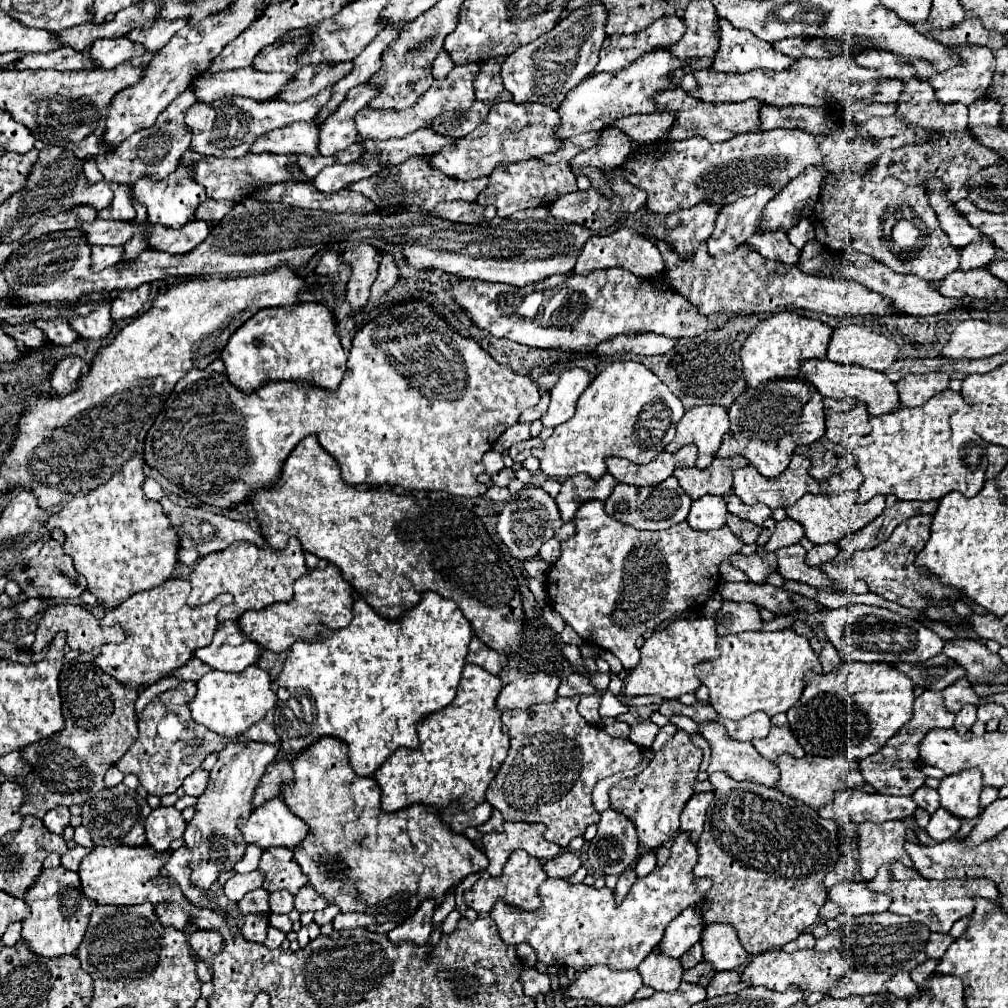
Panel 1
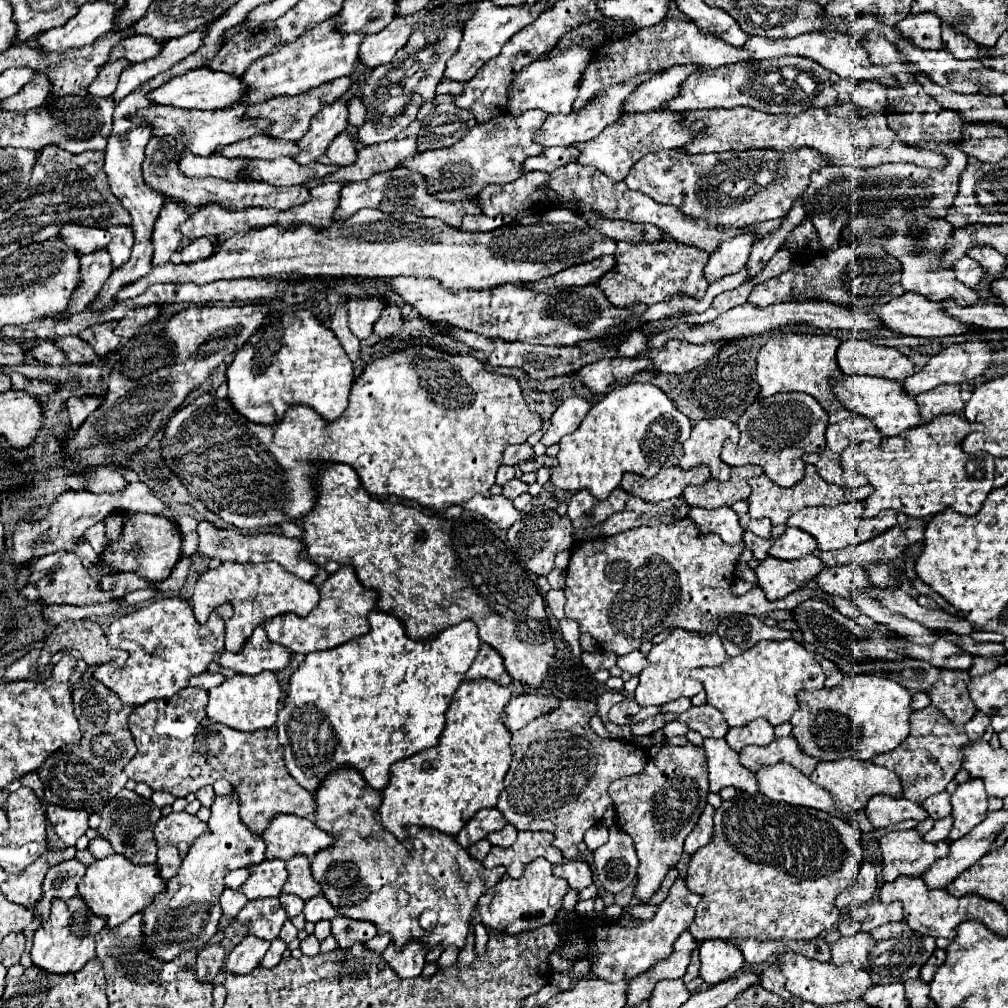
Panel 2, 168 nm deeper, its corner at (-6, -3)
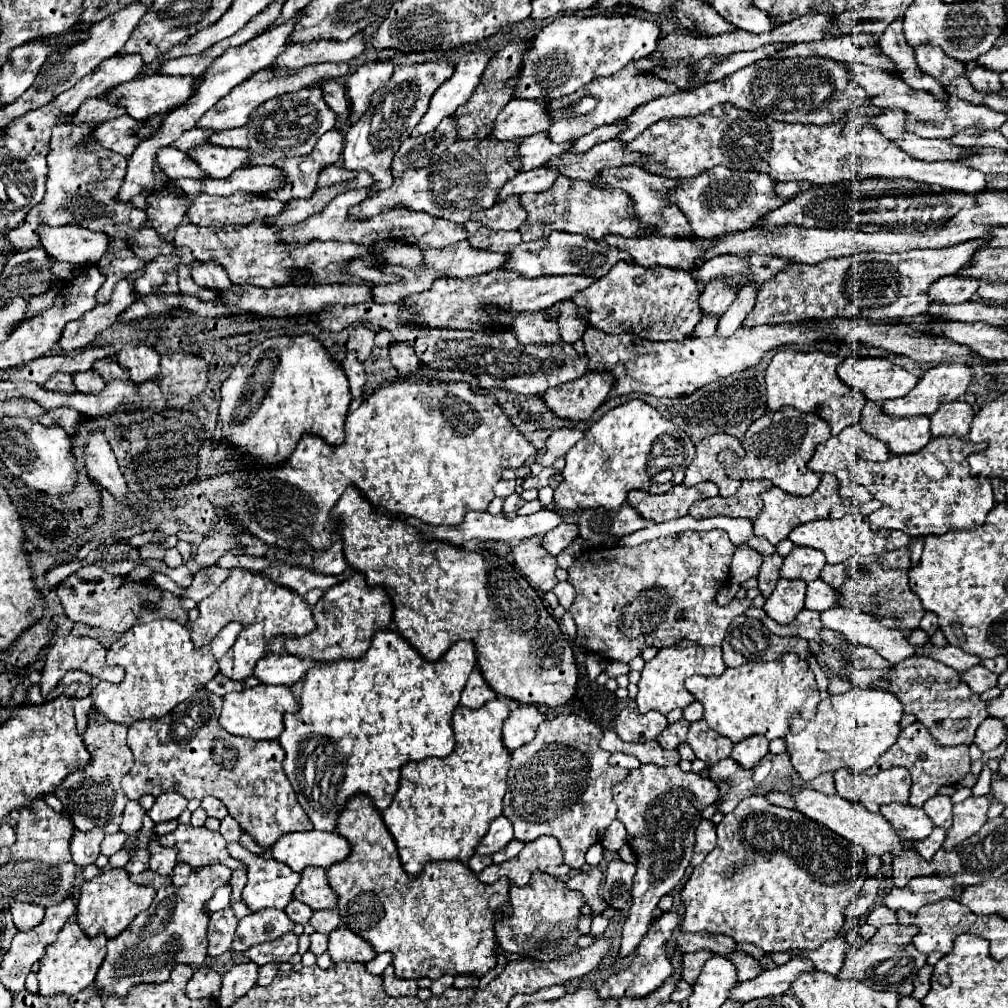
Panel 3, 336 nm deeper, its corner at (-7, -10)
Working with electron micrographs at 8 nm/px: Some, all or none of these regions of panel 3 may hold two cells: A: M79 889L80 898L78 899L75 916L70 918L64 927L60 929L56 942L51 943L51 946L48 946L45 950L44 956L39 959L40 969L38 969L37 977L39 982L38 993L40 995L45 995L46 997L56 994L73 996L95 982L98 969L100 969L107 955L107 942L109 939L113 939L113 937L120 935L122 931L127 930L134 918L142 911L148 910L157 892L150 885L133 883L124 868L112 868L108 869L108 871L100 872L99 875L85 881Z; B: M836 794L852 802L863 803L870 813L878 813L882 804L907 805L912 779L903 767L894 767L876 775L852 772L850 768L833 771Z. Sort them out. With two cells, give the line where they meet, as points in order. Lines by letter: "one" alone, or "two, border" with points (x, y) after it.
A: two, border (74, 917), (79, 926), (90, 936), (94, 937), (101, 932), (108, 939)
B: one

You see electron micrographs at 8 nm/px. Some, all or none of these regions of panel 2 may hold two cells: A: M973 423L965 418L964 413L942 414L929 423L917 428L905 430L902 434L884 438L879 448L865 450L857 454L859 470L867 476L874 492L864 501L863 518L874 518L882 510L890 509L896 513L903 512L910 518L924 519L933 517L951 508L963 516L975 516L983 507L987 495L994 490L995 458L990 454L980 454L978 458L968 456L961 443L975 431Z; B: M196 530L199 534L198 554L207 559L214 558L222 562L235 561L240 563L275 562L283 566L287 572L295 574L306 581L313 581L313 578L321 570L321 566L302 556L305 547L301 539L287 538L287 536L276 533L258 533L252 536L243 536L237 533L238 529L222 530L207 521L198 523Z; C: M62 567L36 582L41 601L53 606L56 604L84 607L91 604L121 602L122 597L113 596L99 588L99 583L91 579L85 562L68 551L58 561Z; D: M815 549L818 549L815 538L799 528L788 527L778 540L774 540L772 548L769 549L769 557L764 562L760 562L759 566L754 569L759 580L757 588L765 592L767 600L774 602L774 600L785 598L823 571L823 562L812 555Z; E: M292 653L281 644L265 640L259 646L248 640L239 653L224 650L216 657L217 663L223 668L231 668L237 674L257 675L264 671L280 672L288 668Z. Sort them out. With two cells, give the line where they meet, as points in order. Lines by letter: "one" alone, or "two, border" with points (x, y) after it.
A: one
B: one
C: one
D: two, border (811, 555), (784, 560), (769, 557)
E: one

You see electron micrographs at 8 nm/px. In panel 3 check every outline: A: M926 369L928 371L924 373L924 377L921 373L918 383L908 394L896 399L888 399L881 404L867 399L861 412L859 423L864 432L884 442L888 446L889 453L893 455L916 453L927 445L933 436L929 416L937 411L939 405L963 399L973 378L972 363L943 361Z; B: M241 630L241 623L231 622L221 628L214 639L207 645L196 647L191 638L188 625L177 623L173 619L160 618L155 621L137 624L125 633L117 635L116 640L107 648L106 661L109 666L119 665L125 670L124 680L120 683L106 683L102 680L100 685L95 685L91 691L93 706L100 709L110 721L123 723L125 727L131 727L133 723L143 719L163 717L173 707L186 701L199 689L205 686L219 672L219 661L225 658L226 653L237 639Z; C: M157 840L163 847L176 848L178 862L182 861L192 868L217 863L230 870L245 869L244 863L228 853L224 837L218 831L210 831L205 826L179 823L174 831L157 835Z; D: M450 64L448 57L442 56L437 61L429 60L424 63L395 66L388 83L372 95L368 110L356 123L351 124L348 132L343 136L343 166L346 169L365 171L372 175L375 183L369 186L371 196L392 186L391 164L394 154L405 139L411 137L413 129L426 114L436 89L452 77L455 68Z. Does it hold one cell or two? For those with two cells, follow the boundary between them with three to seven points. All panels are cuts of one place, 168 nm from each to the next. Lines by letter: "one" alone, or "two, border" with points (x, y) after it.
A: two, border (881, 404), (880, 407), (892, 416), (928, 416)
B: one
C: one
D: one

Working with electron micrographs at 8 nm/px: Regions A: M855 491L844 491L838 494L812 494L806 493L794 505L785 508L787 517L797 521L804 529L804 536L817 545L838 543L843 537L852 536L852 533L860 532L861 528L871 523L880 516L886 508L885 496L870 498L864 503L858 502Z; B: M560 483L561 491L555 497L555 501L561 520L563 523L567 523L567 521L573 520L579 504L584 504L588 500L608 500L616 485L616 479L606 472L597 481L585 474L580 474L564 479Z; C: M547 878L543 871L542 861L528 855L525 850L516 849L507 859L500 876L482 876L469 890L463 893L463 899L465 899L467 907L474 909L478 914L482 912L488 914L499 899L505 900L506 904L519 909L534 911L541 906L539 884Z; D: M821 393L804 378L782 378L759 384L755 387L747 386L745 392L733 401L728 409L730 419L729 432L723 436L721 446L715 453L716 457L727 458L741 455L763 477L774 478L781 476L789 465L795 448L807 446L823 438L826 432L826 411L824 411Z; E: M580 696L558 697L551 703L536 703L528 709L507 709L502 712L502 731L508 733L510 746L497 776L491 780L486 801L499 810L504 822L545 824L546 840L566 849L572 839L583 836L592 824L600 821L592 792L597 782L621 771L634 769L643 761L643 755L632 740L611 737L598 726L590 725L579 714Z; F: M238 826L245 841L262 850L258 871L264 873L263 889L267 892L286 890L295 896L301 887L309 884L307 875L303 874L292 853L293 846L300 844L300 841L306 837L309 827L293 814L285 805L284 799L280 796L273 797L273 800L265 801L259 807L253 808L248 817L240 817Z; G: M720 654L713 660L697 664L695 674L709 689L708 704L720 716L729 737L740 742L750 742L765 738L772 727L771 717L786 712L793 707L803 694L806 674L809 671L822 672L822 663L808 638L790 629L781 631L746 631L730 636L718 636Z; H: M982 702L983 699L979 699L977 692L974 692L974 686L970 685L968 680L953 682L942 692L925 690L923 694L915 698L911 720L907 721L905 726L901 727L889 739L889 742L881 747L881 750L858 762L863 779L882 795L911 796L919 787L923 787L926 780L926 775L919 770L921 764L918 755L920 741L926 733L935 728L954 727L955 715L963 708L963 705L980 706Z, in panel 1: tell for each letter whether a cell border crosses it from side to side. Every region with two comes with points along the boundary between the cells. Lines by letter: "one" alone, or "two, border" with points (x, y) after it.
A: one
B: one
C: one
D: one
E: one
F: two, border (292, 849), (276, 846), (262, 850)
G: two, border (769, 718), (763, 711), (754, 710), (738, 719), (721, 719)
H: two, border (942, 692), (941, 699), (945, 706), (955, 714)

